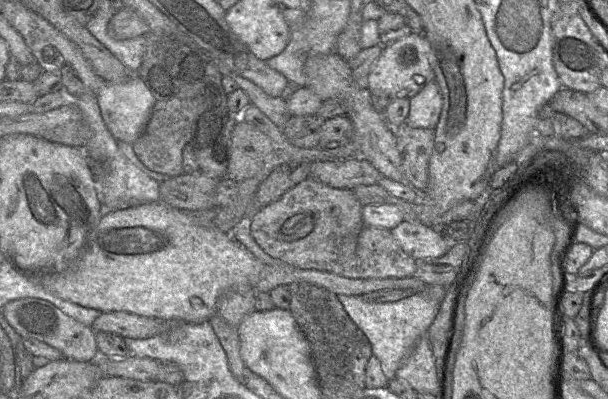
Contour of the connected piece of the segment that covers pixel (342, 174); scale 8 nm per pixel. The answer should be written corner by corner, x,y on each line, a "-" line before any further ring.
361,158
312,163
309,176
330,187
348,190
360,185
377,184
381,177
370,162

